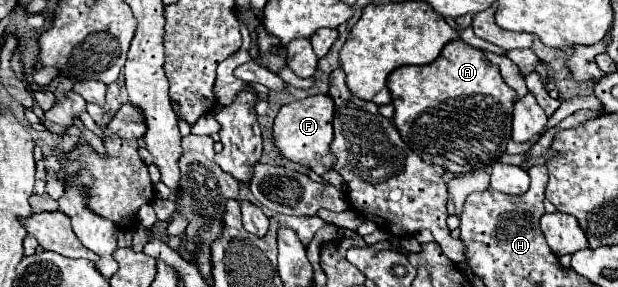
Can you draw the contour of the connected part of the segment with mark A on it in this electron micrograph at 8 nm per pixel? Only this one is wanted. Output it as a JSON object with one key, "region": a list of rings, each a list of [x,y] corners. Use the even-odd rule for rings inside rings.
{"region":[[[462,40],[444,46],[442,54],[426,66],[402,66],[388,78],[388,90],[394,106],[394,126],[410,150],[414,150],[424,162],[442,166],[454,174],[466,174],[478,168],[492,166],[510,142],[512,132],[512,106],[516,92],[506,86],[498,66],[492,66],[478,48],[468,46]]]}

